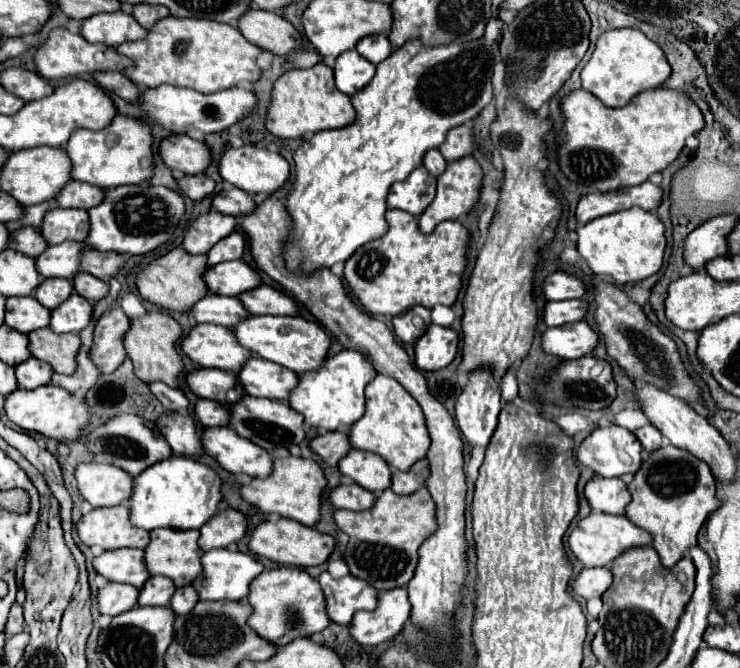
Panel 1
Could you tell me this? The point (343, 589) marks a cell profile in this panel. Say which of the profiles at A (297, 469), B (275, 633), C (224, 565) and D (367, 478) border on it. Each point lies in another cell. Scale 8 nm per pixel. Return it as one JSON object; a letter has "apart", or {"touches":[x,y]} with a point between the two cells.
{"A":"apart","B":{"touches":[324,600]},"C":"apart","D":"apart"}

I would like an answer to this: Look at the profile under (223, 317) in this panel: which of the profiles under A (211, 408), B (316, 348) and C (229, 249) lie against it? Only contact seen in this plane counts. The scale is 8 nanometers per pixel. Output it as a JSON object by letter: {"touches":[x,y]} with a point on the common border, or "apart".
{"A":"apart","B":{"touches":[240,321]},"C":"apart"}

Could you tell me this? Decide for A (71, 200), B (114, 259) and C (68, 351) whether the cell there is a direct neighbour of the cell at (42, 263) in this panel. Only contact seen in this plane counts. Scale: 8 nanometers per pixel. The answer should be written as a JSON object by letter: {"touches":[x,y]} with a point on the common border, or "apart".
{"A":"apart","B":{"touches":[79,258]},"C":"apart"}

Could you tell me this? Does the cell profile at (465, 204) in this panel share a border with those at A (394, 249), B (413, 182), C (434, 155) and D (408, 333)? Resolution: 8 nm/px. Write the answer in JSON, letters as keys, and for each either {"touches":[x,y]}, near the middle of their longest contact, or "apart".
{"A":{"touches":[434,228]},"B":{"touches":[432,200]},"C":{"touches":[443,171]},"D":"apart"}

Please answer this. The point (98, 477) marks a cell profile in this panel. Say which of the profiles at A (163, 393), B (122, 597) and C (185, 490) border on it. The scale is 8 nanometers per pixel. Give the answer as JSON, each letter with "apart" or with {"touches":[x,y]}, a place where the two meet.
{"A":"apart","B":"apart","C":{"touches":[131,489]}}

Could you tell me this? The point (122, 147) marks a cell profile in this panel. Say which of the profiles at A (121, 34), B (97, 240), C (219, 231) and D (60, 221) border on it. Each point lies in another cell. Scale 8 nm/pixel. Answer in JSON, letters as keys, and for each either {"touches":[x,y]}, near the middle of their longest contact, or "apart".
{"A":"apart","B":{"touches":[123,185]},"C":"apart","D":"apart"}

